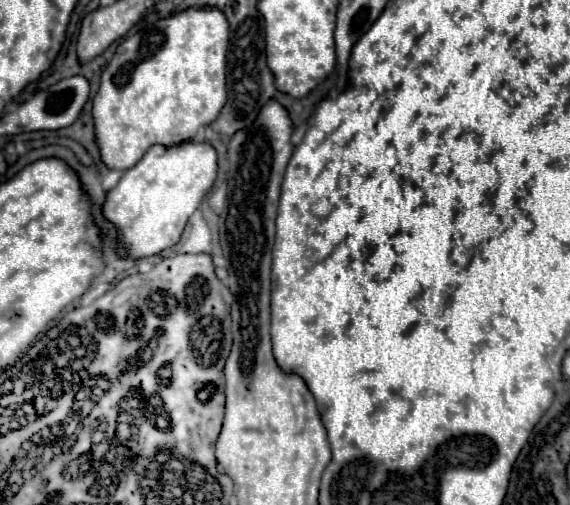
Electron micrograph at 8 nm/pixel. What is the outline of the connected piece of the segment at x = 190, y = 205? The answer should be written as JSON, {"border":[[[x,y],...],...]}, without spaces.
{"border":[[[182,141],[172,147],[152,145],[134,167],[124,171],[102,207],[104,215],[120,229],[120,255],[140,259],[176,245],[190,215],[214,185],[216,171],[216,151],[208,141]]]}

